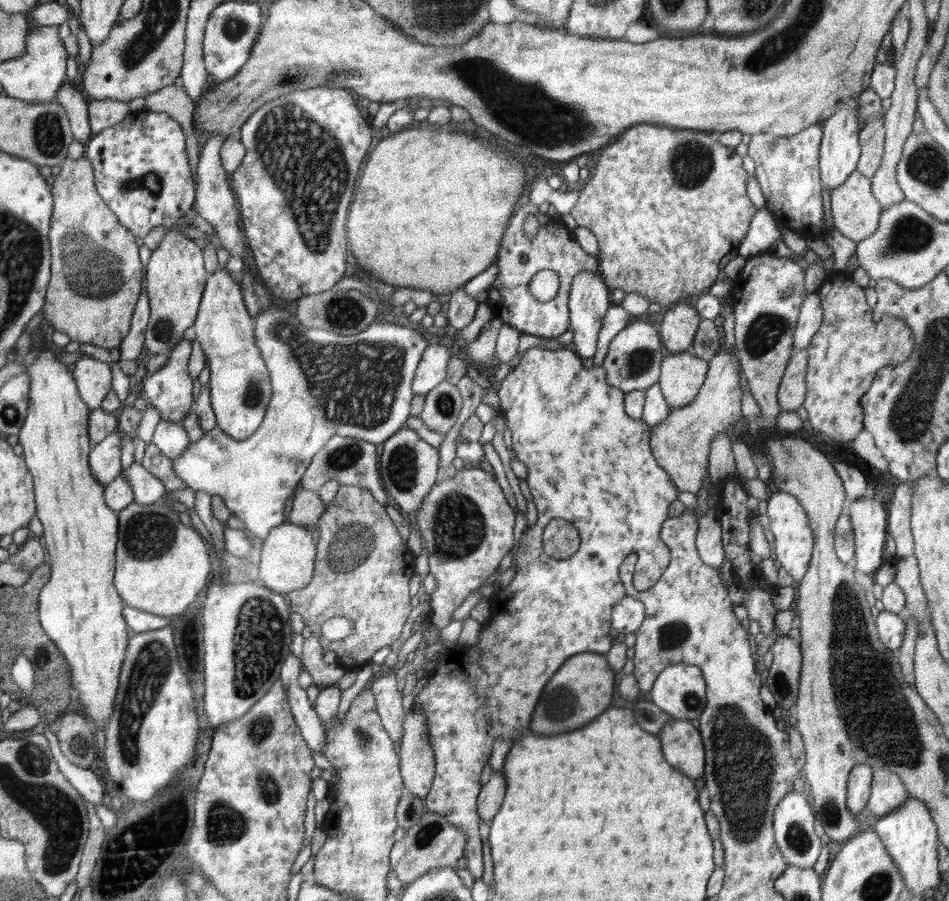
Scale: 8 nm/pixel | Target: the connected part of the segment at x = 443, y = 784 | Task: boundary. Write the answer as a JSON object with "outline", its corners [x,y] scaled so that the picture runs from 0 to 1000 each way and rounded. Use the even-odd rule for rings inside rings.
{"outline":[[[569,384],[556,386],[551,393],[544,408],[538,410],[537,415],[529,422],[524,433],[526,446],[526,455],[533,466],[534,474],[540,477],[540,501],[546,507],[546,511],[556,521],[554,535],[561,548],[562,558],[566,564],[566,578],[554,584],[551,588],[551,594],[547,599],[546,612],[544,614],[541,626],[544,629],[542,644],[535,650],[528,653],[526,658],[517,666],[517,684],[513,690],[508,693],[507,701],[501,717],[506,719],[506,729],[501,735],[495,735],[493,731],[493,719],[481,714],[476,720],[469,720],[460,730],[460,736],[457,743],[450,748],[451,758],[446,762],[445,767],[437,772],[437,781],[444,786],[444,790],[450,797],[450,807],[452,815],[452,824],[457,831],[458,841],[458,860],[455,866],[453,880],[449,883],[448,898],[449,900],[457,901],[468,906],[474,915],[486,919],[493,930],[491,935],[491,943],[489,943],[489,952],[491,952],[491,962],[495,966],[495,970],[501,976],[508,976],[509,968],[509,935],[504,923],[505,905],[503,901],[503,887],[506,881],[506,858],[510,848],[512,848],[518,837],[518,828],[525,819],[540,819],[540,817],[548,817],[552,808],[556,808],[563,784],[567,779],[567,775],[571,770],[573,760],[582,752],[582,749],[590,741],[590,738],[599,730],[611,725],[630,725],[631,727],[639,726],[645,719],[645,707],[643,706],[644,681],[647,671],[653,668],[661,659],[653,643],[652,630],[660,618],[670,618],[669,634],[667,637],[667,650],[670,655],[680,656],[689,651],[693,643],[699,638],[702,629],[707,620],[707,613],[704,606],[698,602],[695,589],[698,580],[704,575],[704,562],[707,557],[713,554],[715,544],[710,539],[705,526],[691,513],[685,496],[685,473],[678,465],[668,466],[664,464],[659,456],[659,435],[643,428],[639,423],[639,411],[636,406],[622,406],[609,393],[601,388],[576,388]],[[583,575],[593,575],[602,579],[610,590],[610,609],[601,619],[594,623],[586,623],[577,619],[572,612],[572,588]]]}

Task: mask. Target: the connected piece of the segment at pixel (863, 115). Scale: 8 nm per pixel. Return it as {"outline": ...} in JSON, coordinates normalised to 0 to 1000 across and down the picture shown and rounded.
{"outline":[[[914,98],[902,109],[905,122],[904,135],[908,138],[905,144],[907,174],[903,182],[903,190],[913,198],[922,194],[928,181],[933,163],[932,127],[928,110],[922,102]]]}

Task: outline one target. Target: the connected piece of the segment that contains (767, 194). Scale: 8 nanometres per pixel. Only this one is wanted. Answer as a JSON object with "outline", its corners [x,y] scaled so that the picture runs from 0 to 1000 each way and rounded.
{"outline":[[[856,139],[832,152],[796,149],[788,161],[787,172],[796,180],[796,193],[793,195],[798,198],[799,204],[802,206],[807,223],[807,232],[813,235],[821,246],[824,246],[848,266],[865,264],[872,257],[869,254],[871,252],[868,245],[868,226],[864,215],[867,211],[863,188],[863,164],[866,150],[866,142],[863,139]]]}

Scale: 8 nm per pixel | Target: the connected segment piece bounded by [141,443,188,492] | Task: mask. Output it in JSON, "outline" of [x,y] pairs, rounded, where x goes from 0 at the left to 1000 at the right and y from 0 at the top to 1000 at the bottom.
{"outline":[[[162,492],[154,494],[149,516],[172,535],[176,546],[198,543],[197,537],[183,524],[181,509],[178,509]]]}

